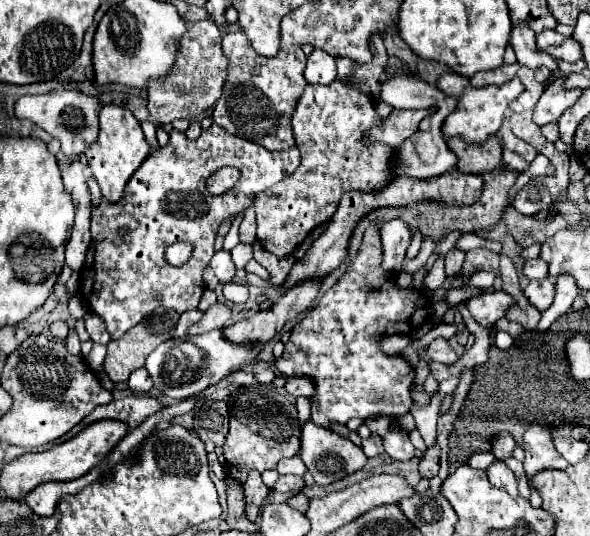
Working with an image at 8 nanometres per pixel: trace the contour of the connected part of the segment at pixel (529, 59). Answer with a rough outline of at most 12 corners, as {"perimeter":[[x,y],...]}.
{"perimeter":[[514,25],[510,35],[520,65],[558,69],[548,53],[536,47],[530,25]]}

